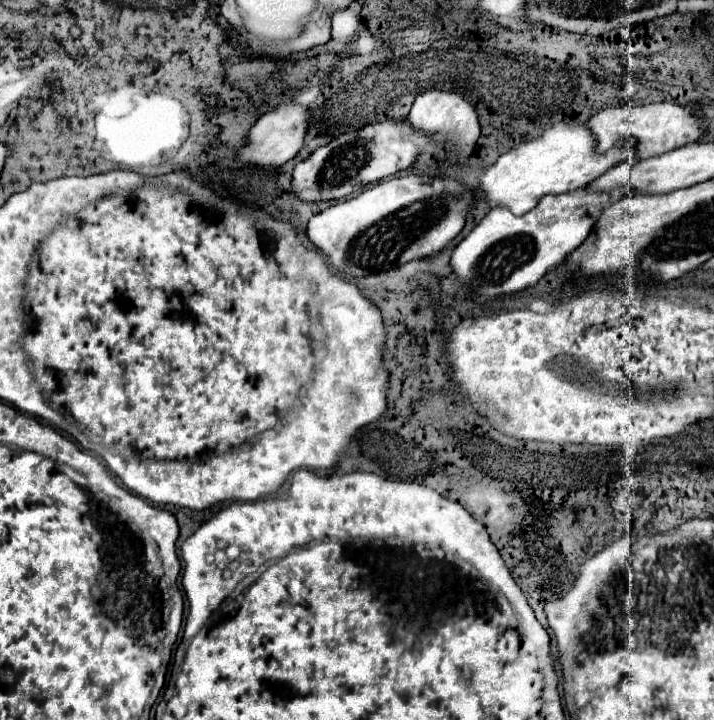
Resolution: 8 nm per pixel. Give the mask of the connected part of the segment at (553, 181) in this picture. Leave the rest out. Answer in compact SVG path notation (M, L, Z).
M587 122L553 124L539 138L527 140L503 154L493 166L485 170L475 190L481 190L487 196L491 208L503 204L511 208L515 216L523 216L525 212L535 208L543 194L563 194L569 190L585 188L615 164L635 162L635 148L637 140L627 138L623 144L601 154L597 152L595 134L587 126Z

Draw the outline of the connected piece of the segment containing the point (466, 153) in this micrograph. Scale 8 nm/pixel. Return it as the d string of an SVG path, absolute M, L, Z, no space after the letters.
M431 88L431 90L427 90L427 92L423 92L415 98L413 108L407 116L407 122L419 132L425 130L427 134L433 134L435 142L445 142L449 146L445 150L447 156L459 158L459 160L465 160L465 158L471 156L473 146L475 146L475 142L481 134L475 106L471 102L467 102L461 94L441 92L441 90L435 90L435 88Z

